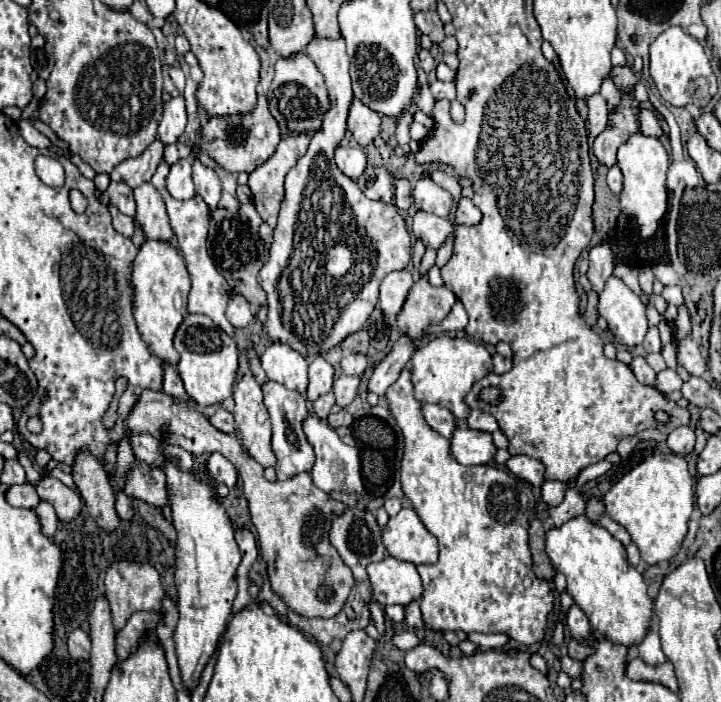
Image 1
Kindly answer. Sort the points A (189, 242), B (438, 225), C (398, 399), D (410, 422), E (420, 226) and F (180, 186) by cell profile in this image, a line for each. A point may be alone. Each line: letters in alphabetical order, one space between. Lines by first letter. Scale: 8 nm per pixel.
A
B E
C D
F

